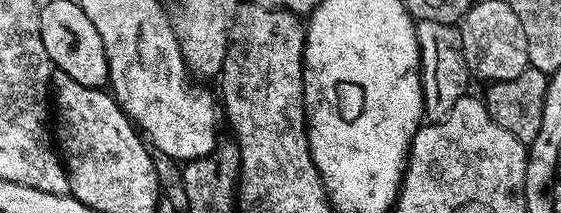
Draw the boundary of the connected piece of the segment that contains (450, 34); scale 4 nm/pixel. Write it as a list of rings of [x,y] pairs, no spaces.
[[[419,22],[415,31],[419,45],[419,75],[423,85],[423,112],[428,123],[440,122],[453,112],[453,104],[468,93],[469,71],[461,48],[461,32],[458,25],[436,22]]]

